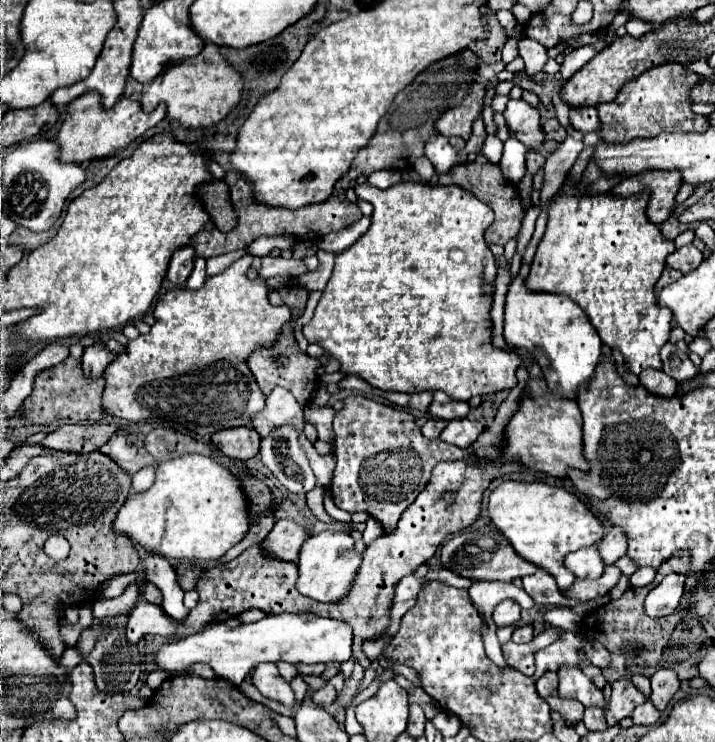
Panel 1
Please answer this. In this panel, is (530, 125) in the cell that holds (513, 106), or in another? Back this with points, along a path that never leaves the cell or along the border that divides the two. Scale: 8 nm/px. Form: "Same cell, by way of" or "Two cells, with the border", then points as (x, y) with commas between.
Same cell, by way of (533, 118)

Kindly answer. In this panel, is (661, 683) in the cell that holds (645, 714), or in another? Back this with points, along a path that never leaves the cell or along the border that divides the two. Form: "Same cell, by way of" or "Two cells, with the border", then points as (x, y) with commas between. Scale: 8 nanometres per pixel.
Two cells, with the border (649, 700), (652, 702), (652, 705), (654, 705), (654, 707), (656, 707), (656, 709), (661, 712)

